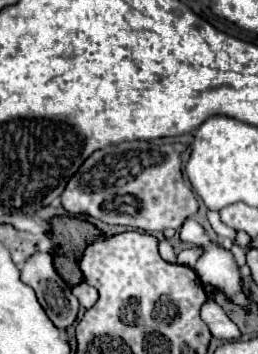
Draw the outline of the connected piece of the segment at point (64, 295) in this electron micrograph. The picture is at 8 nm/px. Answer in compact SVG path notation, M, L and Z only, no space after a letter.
M36 252L26 260L22 282L36 292L40 306L56 328L66 330L72 326L80 304L72 296L70 286L54 272L52 256L48 252Z

